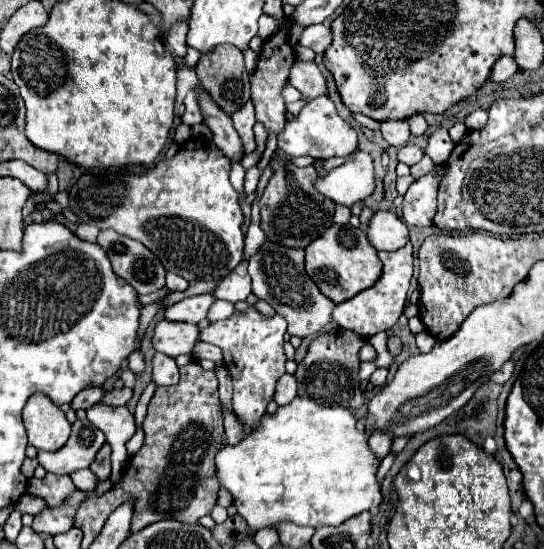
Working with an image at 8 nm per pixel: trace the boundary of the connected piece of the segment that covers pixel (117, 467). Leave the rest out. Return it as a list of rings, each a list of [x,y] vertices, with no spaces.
[[[97,402],[91,408],[87,408],[87,420],[105,434],[107,442],[113,448],[111,480],[117,482],[121,478],[121,470],[127,460],[125,444],[135,434],[135,418],[125,406],[115,408],[115,406],[105,406],[103,402]]]

